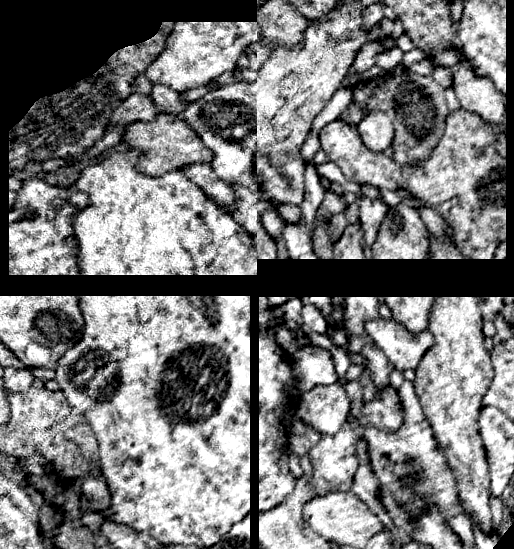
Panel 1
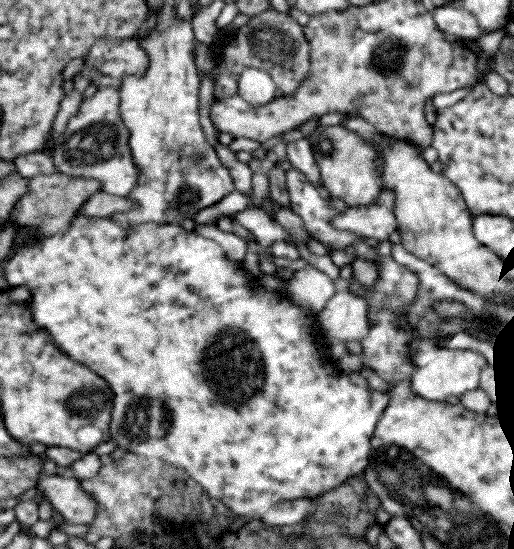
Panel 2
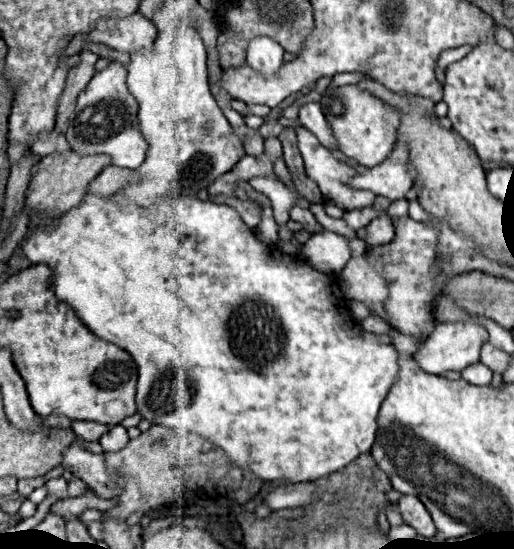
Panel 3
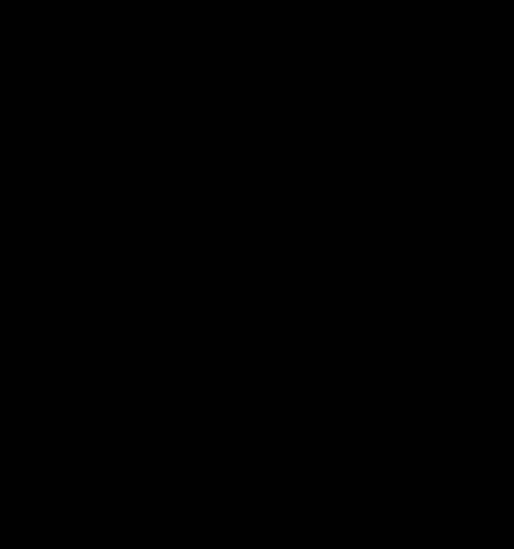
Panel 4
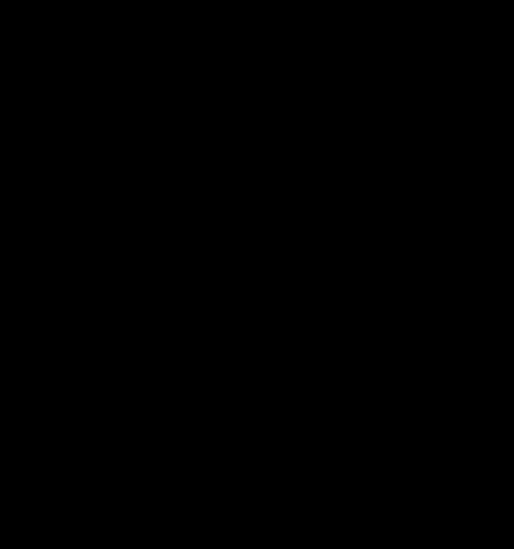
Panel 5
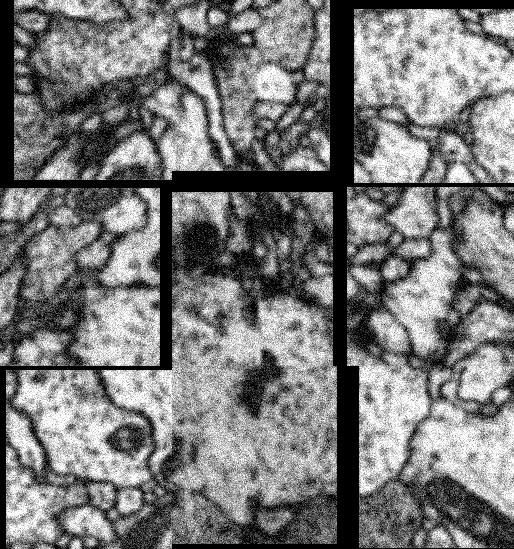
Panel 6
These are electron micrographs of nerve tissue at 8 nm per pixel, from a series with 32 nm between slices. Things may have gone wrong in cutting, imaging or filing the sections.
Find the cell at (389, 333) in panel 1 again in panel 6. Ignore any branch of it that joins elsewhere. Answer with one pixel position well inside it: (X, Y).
(415, 216)

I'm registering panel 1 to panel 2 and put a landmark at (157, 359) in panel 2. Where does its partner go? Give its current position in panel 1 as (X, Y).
(137, 332)

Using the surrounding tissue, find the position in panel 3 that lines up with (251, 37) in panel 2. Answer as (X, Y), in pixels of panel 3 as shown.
(256, 3)

